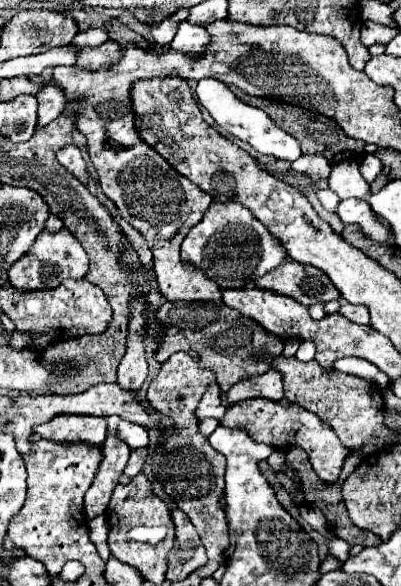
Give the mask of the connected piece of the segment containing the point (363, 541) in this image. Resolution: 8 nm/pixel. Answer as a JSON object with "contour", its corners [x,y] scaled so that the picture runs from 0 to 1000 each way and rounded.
{"contour":[[[731,763],[731,766],[716,770],[716,794],[726,794],[726,800],[741,804],[741,811],[746,811],[746,817],[751,817],[751,828],[756,828],[756,834],[761,834],[761,855],[766,855],[766,862],[771,862],[776,869],[800,872],[800,875],[810,879],[810,886],[815,886],[820,903],[835,906],[835,913],[850,916],[855,923],[865,923],[865,927],[875,927],[875,930],[925,933],[925,930],[945,927],[950,920],[945,920],[935,910],[920,910],[920,906],[910,906],[910,903],[895,903],[895,899],[885,899],[885,896],[875,892],[875,886],[870,886],[870,879],[865,879],[865,869],[860,869],[855,845],[850,845],[850,831],[855,831],[860,817],[875,811],[880,800],[890,800],[890,794],[900,790],[900,783],[905,783],[905,776],[900,776],[895,770],[880,770],[880,773],[860,783],[845,817],[840,817],[835,824],[805,824],[805,821],[786,811],[786,804],[781,804],[781,797],[776,797],[776,790],[771,790],[771,780],[766,780],[766,773],[761,773],[756,766]]]}

